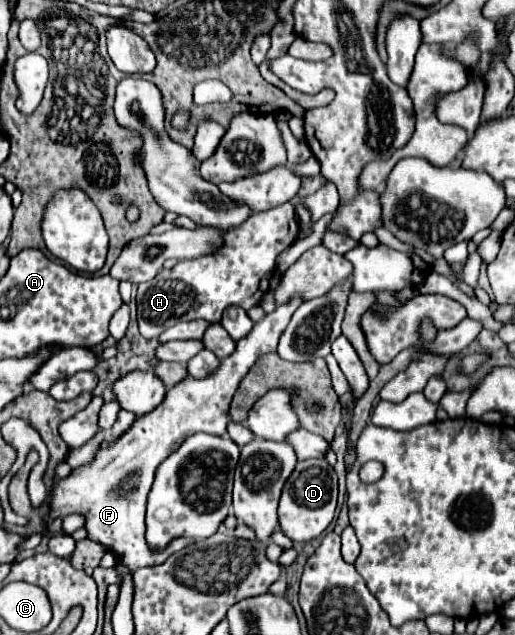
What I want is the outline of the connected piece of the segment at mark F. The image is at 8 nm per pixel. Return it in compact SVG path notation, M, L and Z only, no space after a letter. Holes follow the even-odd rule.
M293 299L289 305L277 307L273 313L265 315L263 321L255 323L253 331L241 341L237 341L235 353L221 361L221 369L217 369L213 377L193 379L189 375L185 377L185 381L171 387L165 395L165 401L161 403L161 409L149 413L149 439L147 439L147 429L145 429L143 435L135 433L135 439L129 433L115 443L107 441L91 465L75 469L63 481L57 479L51 493L53 515L65 517L71 513L83 513L87 517L85 527L89 531L89 539L105 545L107 549L113 549L119 561L125 561L125 565L129 565L129 569L133 571L145 565L161 563L171 553L175 553L171 551L173 547L153 551L145 539L145 503L147 503L147 493L153 485L155 469L187 437L199 431L219 435L219 437L225 435L229 405L241 379L255 365L259 355L271 353L277 349L281 331L285 329L285 325L289 323L289 317L299 305L301 305L301 299ZM131 453L135 453L135 457L131 457Z

